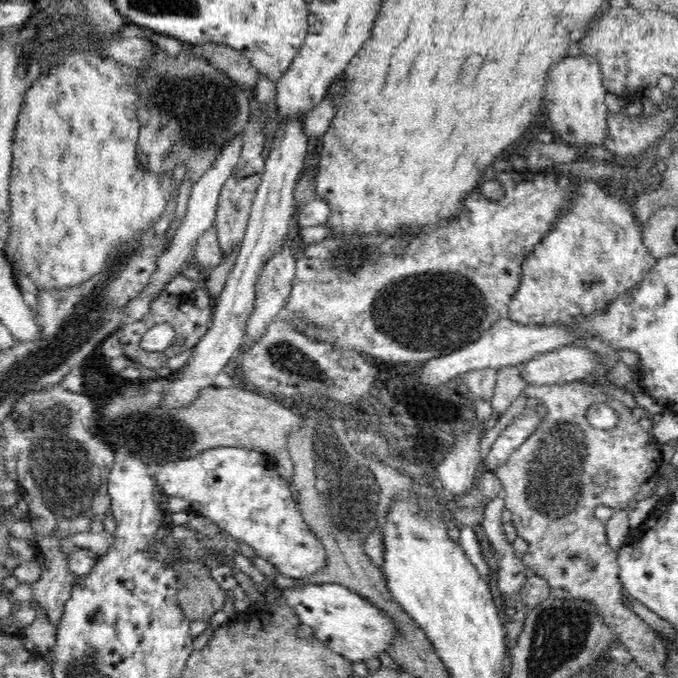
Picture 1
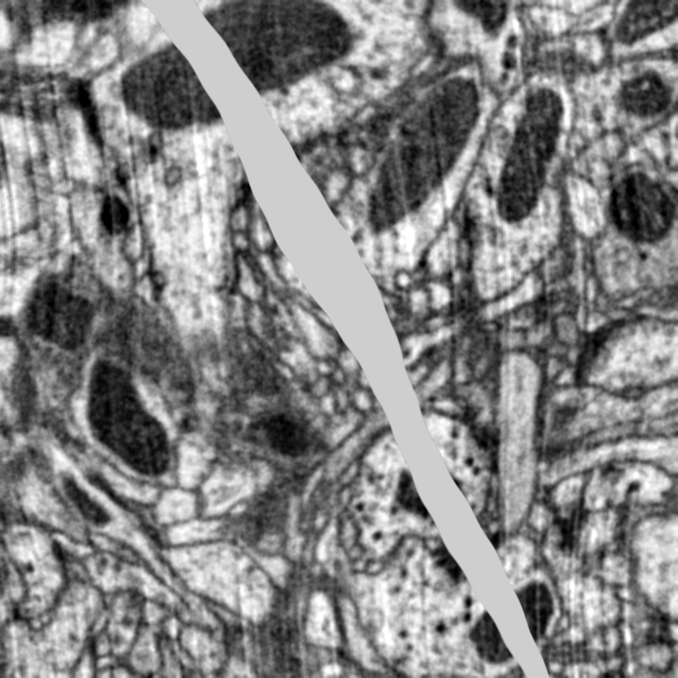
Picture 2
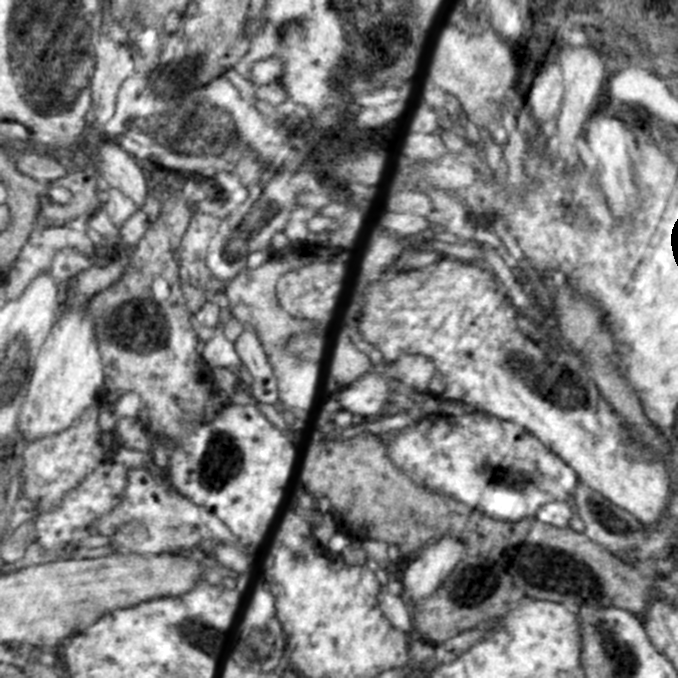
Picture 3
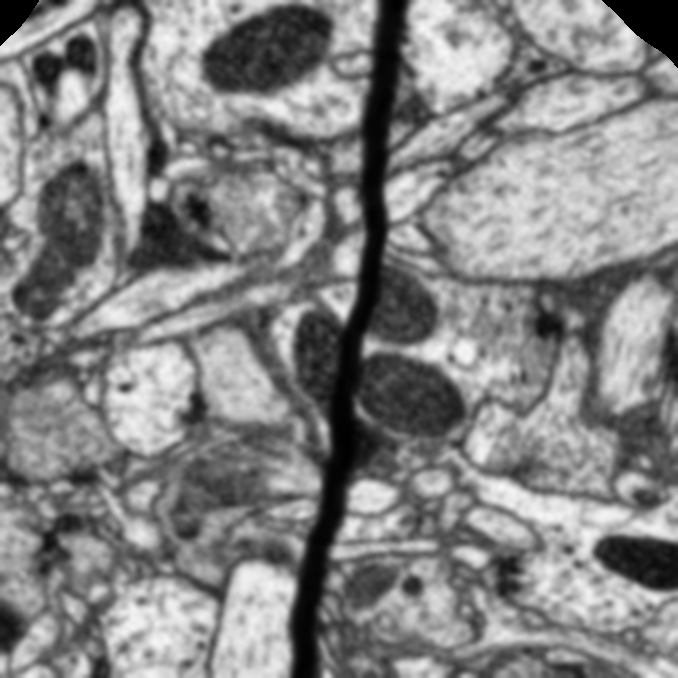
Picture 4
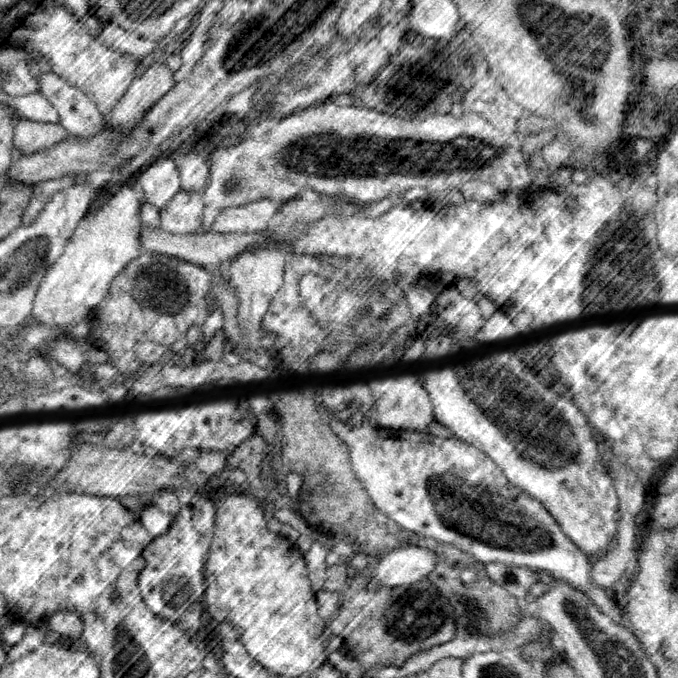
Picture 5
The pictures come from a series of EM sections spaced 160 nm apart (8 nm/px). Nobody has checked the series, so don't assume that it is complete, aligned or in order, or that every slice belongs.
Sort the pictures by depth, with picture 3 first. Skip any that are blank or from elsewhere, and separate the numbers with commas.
3, 5, 2, 4, 1

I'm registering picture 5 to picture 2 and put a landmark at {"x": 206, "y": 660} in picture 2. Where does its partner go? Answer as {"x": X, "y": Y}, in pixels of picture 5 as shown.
{"x": 25, "y": 208}

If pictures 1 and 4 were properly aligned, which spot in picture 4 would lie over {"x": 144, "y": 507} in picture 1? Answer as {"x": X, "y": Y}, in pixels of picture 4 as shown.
{"x": 69, "y": 349}

